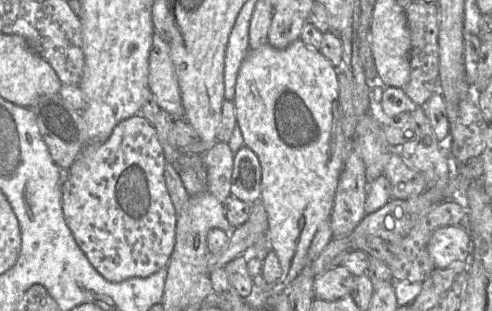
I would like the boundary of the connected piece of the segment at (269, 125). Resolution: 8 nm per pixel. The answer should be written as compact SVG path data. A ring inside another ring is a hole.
M298 39L285 49L276 49L268 43L263 44L257 49L249 49L237 75L235 97L233 101L236 110L236 121L237 126L242 132L245 146L250 148L257 155L261 165L260 200L268 215L269 228L267 231L267 239L269 241L269 248L276 254L282 269L281 278L276 283L291 284L308 264L307 253L311 242L320 225L330 219L333 210L337 187L343 171L344 131L342 126L342 107L339 96L338 72L339 70L336 69L320 51L308 47Z

